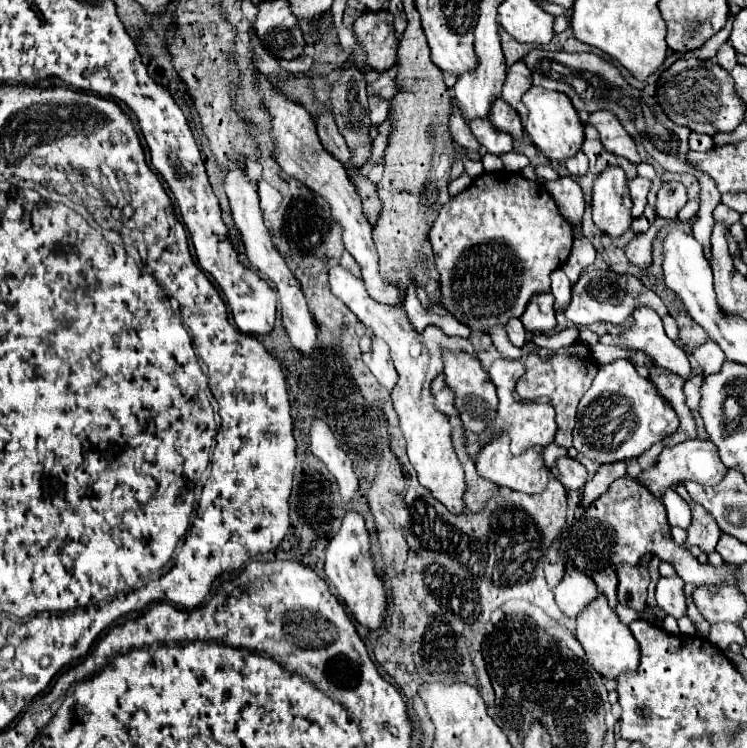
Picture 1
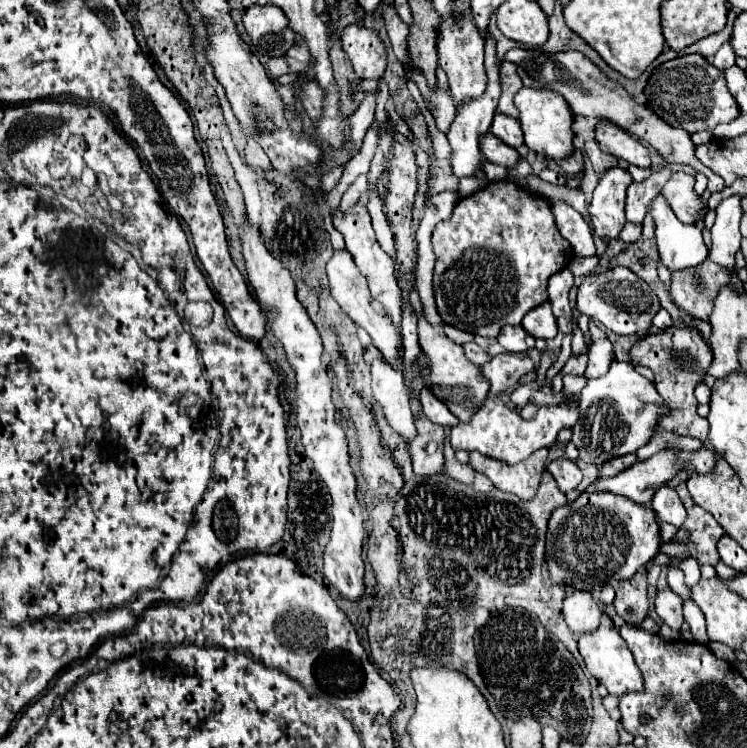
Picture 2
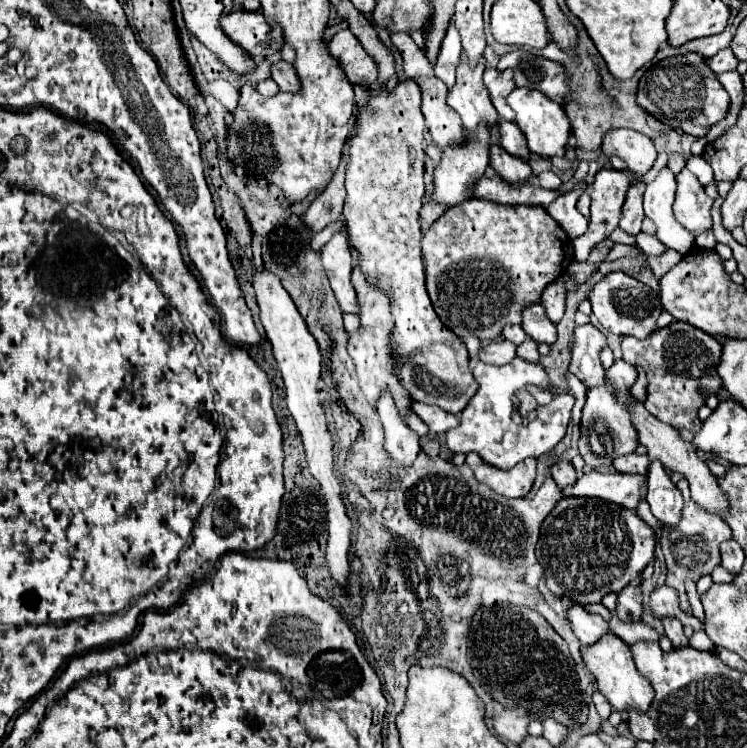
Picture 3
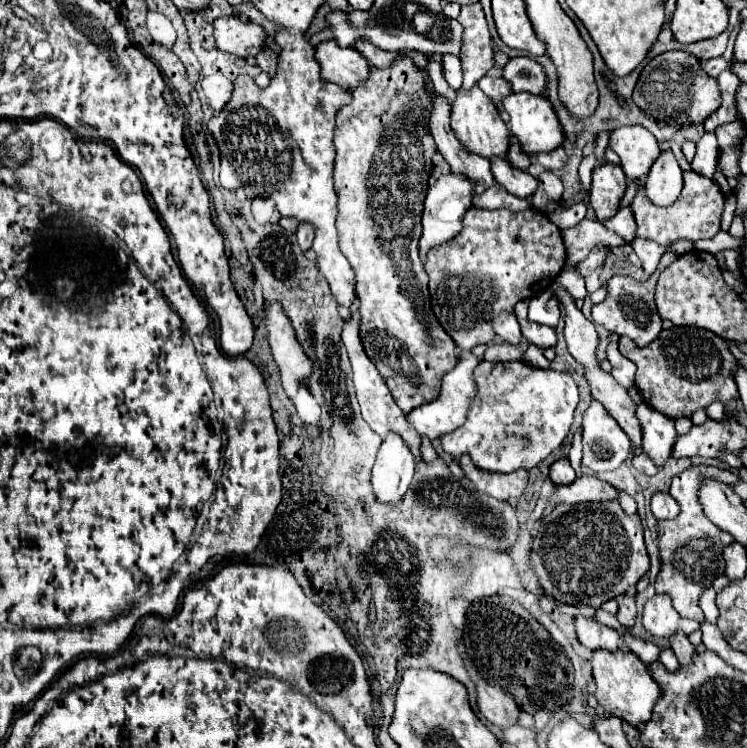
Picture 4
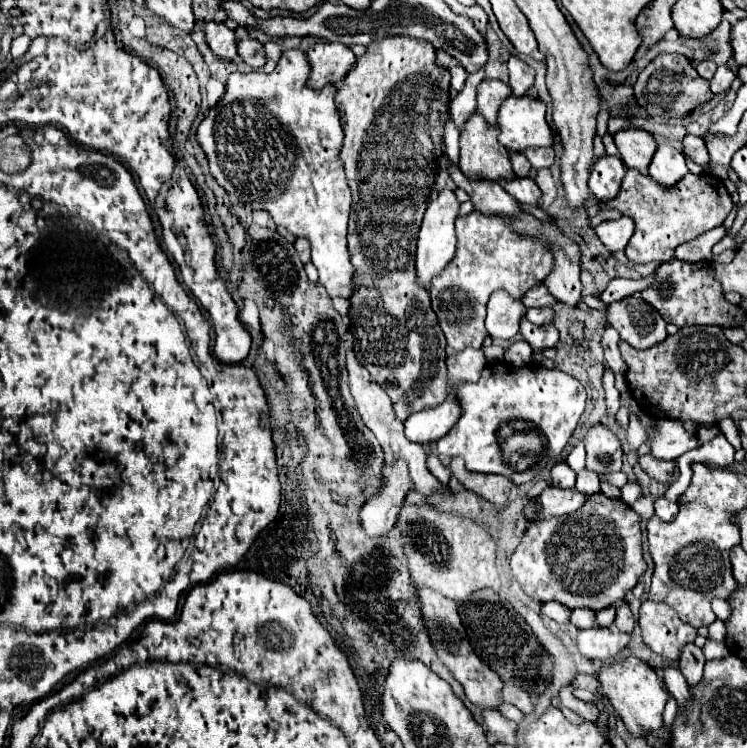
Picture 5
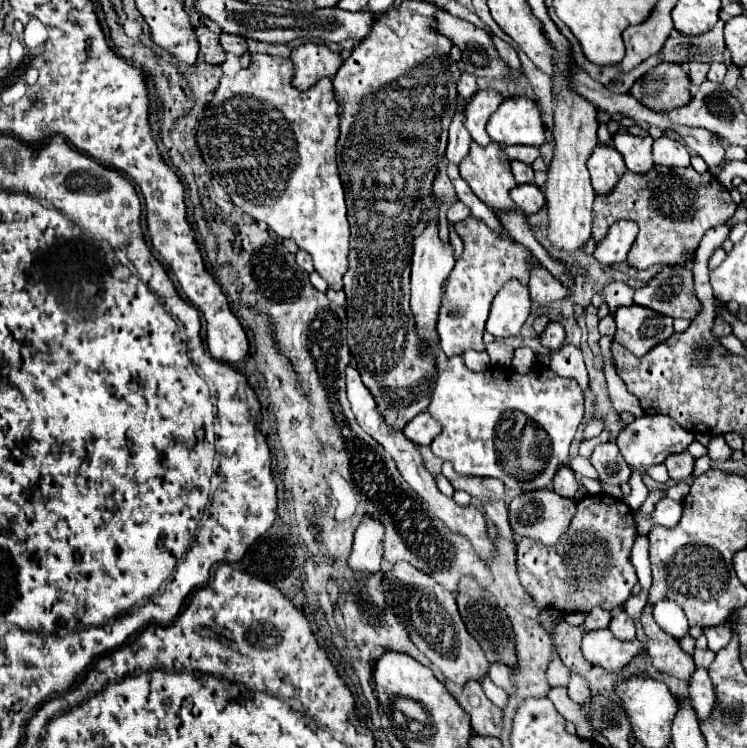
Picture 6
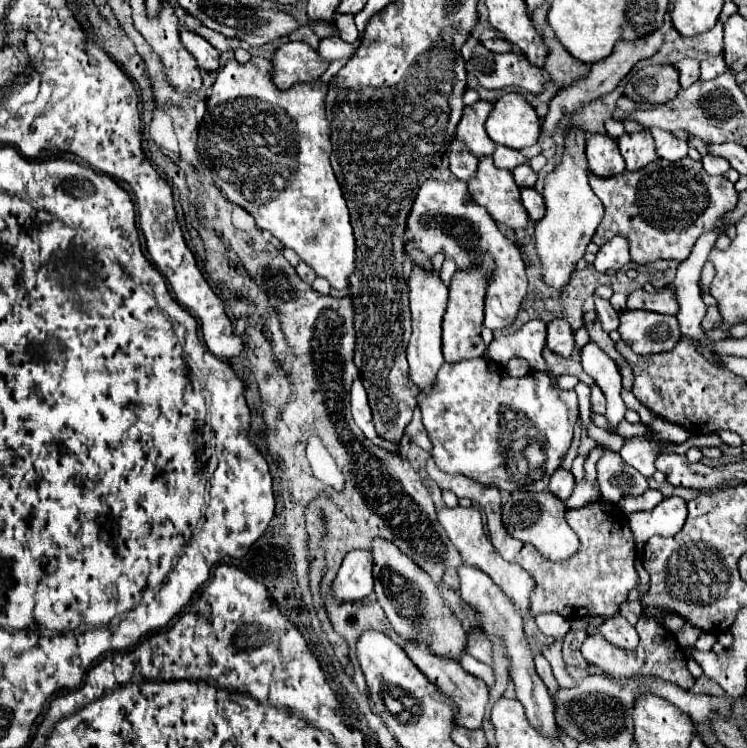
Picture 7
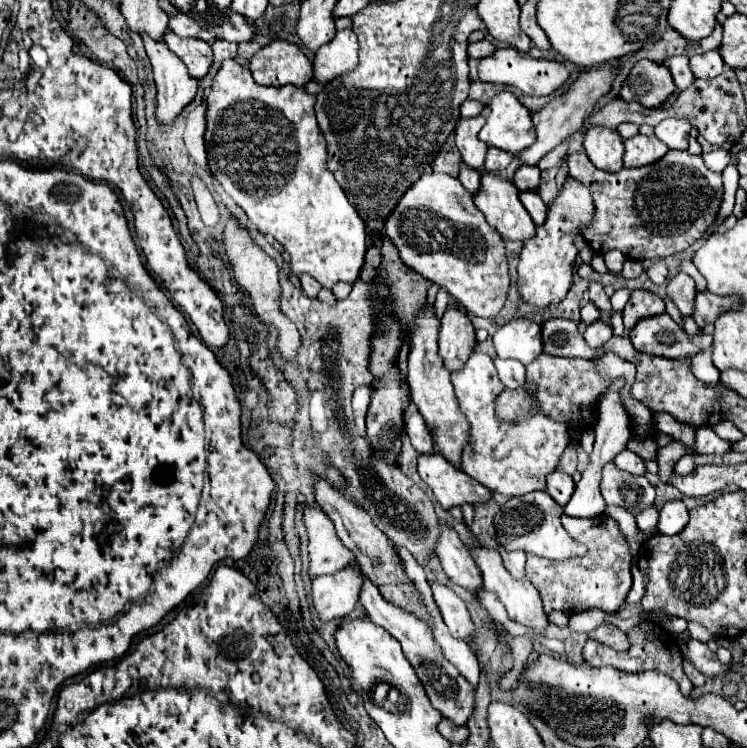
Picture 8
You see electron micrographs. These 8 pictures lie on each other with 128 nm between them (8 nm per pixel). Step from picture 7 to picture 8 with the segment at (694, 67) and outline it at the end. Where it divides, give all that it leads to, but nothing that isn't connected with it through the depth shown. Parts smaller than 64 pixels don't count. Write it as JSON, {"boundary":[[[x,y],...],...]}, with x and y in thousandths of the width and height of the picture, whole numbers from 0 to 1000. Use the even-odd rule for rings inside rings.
{"boundary":[[[902,75],[892,83],[892,88],[897,91],[900,102],[902,102],[902,110],[905,110],[905,118],[910,120],[918,120],[926,110],[929,110],[929,99],[921,88],[921,75]]]}

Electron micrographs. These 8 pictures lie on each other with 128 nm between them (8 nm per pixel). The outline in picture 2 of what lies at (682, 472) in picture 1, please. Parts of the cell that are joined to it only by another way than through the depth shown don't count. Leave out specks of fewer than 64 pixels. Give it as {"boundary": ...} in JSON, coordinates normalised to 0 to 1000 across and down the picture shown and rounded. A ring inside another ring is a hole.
{"boundary":[[[940,596],[937,602],[910,602],[910,599],[902,602],[902,599],[894,599],[894,602],[886,602],[886,604],[876,607],[873,612],[867,612],[867,615],[862,615],[862,618],[851,618],[849,623],[838,626],[835,631],[830,631],[830,634],[822,636],[822,639],[798,642],[798,644],[790,650],[790,655],[822,658],[822,660],[841,663],[841,666],[846,666],[846,668],[854,671],[854,674],[867,674],[867,671],[873,671],[876,658],[878,658],[884,650],[894,647],[905,634],[910,634],[910,631],[948,634],[948,631],[956,628],[959,618],[961,618],[959,607],[956,607],[950,599],[945,599],[945,596]]]}

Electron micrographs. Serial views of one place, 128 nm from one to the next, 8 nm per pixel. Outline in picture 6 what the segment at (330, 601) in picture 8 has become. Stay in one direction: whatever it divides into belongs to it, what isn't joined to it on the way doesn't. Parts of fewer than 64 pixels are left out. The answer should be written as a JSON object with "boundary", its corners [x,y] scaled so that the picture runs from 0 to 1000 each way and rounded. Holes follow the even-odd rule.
{"boundary":[[[490,690],[482,695],[474,711],[474,735],[469,741],[469,759],[479,765],[506,765],[511,751],[511,722],[517,706],[501,690]]]}

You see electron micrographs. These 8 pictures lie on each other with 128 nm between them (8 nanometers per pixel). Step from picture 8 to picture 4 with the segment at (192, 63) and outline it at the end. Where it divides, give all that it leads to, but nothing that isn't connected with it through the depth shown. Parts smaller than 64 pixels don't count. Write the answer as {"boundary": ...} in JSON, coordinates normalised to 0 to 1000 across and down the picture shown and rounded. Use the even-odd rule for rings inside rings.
{"boundary":[[[319,21],[286,27],[286,51],[295,67],[324,78],[340,78],[356,61],[353,37],[343,29],[324,29]]]}

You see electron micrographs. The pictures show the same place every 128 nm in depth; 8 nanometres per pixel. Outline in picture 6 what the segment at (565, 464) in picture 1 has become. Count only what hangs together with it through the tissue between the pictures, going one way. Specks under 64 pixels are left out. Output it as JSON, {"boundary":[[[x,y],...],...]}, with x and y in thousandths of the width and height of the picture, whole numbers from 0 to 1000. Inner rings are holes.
{"boundary":[[[750,623],[744,628],[744,636],[739,642],[739,655],[747,658],[755,666],[766,666],[774,655],[774,642],[768,636],[768,628],[763,623]]]}

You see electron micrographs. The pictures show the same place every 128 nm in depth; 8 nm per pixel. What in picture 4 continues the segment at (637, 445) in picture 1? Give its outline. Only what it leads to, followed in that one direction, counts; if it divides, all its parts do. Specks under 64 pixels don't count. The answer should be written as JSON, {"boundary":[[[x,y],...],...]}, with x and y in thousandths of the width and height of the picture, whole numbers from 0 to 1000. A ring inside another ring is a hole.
{"boundary":[[[822,455],[814,460],[814,481],[819,487],[819,503],[822,505],[827,505],[833,513],[849,515],[851,489],[849,489],[849,484],[843,484],[841,479],[835,479],[827,471],[827,460]],[[793,535],[779,564],[779,620],[793,631],[825,628],[843,607],[843,586],[811,545]]]}

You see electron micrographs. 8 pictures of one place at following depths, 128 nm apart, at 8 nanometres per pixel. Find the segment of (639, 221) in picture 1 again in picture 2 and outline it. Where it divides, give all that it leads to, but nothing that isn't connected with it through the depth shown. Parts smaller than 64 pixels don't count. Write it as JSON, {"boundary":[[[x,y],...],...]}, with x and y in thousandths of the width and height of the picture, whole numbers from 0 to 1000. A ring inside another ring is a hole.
{"boundary":[[[838,297],[835,307],[830,310],[830,318],[835,324],[851,324],[857,316],[859,316],[859,299],[843,299],[843,297]]]}

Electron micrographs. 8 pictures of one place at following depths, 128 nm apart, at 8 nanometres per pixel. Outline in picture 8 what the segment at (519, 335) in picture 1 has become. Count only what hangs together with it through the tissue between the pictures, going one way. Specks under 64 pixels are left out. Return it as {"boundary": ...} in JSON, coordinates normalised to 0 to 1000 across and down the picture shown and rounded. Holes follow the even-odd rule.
{"boundary":[[[568,233],[517,294],[517,316],[533,329],[535,345],[560,366],[600,388],[629,420],[661,425],[672,414],[683,364],[675,318],[635,275],[632,259],[600,233]]]}

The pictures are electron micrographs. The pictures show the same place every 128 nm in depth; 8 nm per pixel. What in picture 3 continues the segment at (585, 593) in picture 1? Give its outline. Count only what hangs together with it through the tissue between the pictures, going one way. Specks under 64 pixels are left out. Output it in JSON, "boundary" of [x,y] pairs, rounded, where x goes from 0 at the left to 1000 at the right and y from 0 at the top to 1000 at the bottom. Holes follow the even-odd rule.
{"boundary":[[[766,807],[758,816],[760,832],[771,848],[771,853],[779,858],[779,864],[790,864],[795,858],[801,858],[806,853],[806,848],[814,845],[814,832],[801,824],[801,821],[790,821],[784,816],[784,810],[779,807]]]}

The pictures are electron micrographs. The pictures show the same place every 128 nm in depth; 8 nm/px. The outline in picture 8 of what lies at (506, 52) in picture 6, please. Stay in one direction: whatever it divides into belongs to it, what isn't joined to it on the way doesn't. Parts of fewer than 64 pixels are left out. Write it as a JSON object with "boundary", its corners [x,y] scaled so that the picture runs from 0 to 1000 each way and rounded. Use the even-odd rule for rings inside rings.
{"boundary":[[[643,53],[643,56],[637,56],[637,59],[629,59],[627,61],[627,75],[629,78],[651,78],[651,75],[659,75],[664,70],[664,61],[659,59],[659,56],[653,56],[653,53]]]}

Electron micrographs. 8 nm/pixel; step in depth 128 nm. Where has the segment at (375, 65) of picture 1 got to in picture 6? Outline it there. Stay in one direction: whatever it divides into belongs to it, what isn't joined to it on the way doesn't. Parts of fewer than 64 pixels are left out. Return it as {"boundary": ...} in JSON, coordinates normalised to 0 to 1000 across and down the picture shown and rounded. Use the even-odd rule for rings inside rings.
{"boundary":[[[404,59],[391,67],[391,83],[396,88],[394,118],[412,120],[431,104],[442,104],[458,88],[455,70],[444,70],[436,59]]]}

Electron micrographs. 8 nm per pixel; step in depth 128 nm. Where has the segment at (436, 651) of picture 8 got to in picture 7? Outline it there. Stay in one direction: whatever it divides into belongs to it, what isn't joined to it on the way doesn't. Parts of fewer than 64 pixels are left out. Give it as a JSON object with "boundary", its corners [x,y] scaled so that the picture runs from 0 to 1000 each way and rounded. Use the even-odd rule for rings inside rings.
{"boundary":[[[544,858],[541,861],[541,872],[546,874],[546,880],[573,904],[576,912],[581,912],[597,930],[605,933],[605,939],[613,944],[613,955],[610,955],[610,968],[621,971],[627,976],[640,976],[645,973],[648,965],[648,952],[653,944],[653,922],[651,914],[643,906],[635,906],[632,901],[627,901],[613,885],[608,882],[594,882],[581,877],[573,864],[568,861],[554,861],[554,858]]]}

